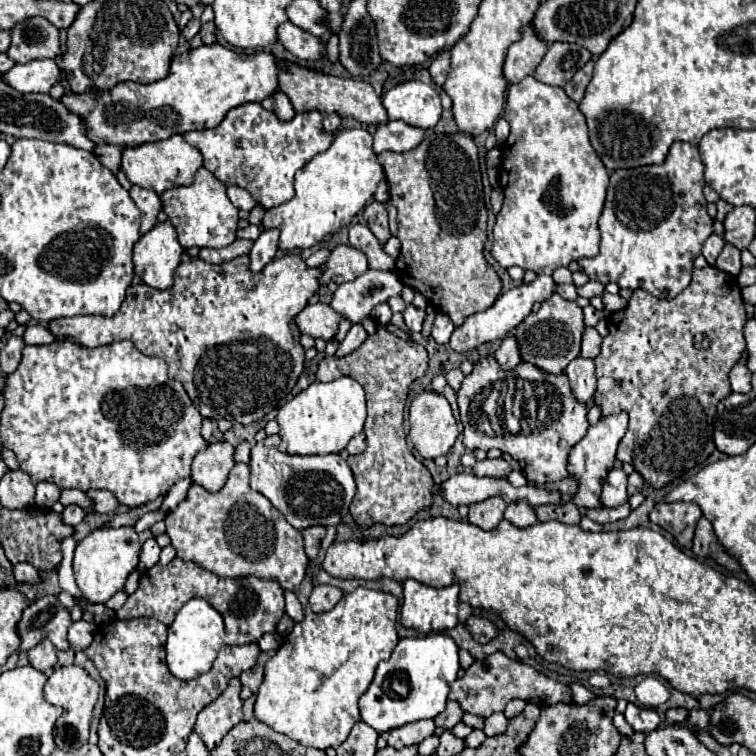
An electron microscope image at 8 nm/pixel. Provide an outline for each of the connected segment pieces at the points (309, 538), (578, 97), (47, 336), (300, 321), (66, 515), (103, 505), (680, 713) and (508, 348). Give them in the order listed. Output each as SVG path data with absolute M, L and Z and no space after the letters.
M312 526L312 528L306 528L302 532L304 536L304 548L306 548L306 554L310 560L316 560L318 558L318 550L320 550L320 544L322 544L322 538L326 536L326 528L324 526Z
M590 60L582 70L578 70L578 74L574 74L574 78L564 86L564 92L568 98L572 98L574 102L582 102L586 86L592 80L592 68L594 68L594 60Z
M36 324L36 326L28 326L26 332L24 332L24 342L26 344L32 344L32 346L42 346L42 344L52 344L56 340L56 336L42 324Z
M318 302L318 304L308 304L294 322L302 334L330 340L336 336L342 320L344 320L342 314L332 310L328 304Z
M66 506L64 508L64 512L62 512L62 522L64 524L68 524L68 526L76 526L76 524L80 524L82 520L84 520L84 512L82 512L82 508L80 506Z
M88 490L86 494L94 502L94 510L100 512L100 514L114 512L120 506L120 502L116 500L116 496L110 494L108 490Z
M671 708L665 714L666 721L669 724L683 723L687 719L688 712L685 708Z
M508 334L500 348L496 350L496 358L498 358L498 364L502 366L502 370L510 370L514 366L518 366L518 362L522 362L522 356L520 356L520 348L518 348L518 340Z

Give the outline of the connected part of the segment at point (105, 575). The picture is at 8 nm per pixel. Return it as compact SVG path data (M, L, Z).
M122 526L122 528L96 528L86 538L82 538L76 544L74 554L74 578L82 594L98 604L110 600L116 592L124 590L126 578L136 570L140 560L142 542L138 538L138 532L134 526Z

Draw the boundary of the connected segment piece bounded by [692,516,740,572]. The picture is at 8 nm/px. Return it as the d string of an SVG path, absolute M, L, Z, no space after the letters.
M704 516L698 520L692 550L694 550L694 554L698 554L698 556L710 556L710 558L714 558L718 564L726 566L726 568L732 570L732 572L740 568L738 560L736 560L732 554L728 554L728 552L724 550L724 546L718 542L718 538L716 538L716 534L714 534L714 530L712 530L712 524L710 524Z

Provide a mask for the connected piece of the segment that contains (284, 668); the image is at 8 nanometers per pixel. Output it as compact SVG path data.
M362 586L356 588L356 590L350 592L350 594L344 594L344 598L342 598L332 610L328 610L328 612L320 612L320 614L316 614L316 612L312 612L310 608L306 608L306 610L304 610L304 620L300 620L300 622L294 624L294 630L288 634L286 642L284 642L284 644L278 648L278 652L266 662L266 668L264 668L264 682L262 682L260 690L258 690L256 706L254 706L254 714L256 714L256 718L258 718L260 722L268 724L272 730L282 732L282 734L286 734L288 738L302 742L304 746L314 746L314 748L320 748L320 750L326 750L326 748L330 748L330 746L338 748L338 746L348 738L352 726L354 726L356 722L360 722L358 700L360 700L360 696L368 690L368 686L370 686L370 682L372 682L372 678L374 678L376 666L378 666L382 660L388 660L388 658L392 656L394 646L398 644L396 616L398 616L398 598L396 598L396 596L392 596L392 594L388 594L388 592L380 592L380 590L362 588Z

